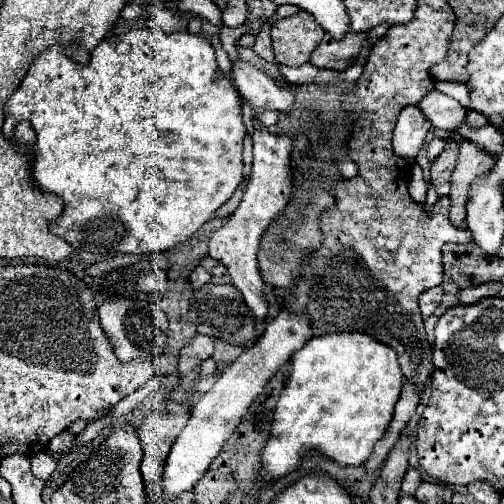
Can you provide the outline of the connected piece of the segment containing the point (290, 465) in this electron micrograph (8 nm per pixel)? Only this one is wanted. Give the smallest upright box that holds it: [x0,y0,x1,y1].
[256,331,404,485]

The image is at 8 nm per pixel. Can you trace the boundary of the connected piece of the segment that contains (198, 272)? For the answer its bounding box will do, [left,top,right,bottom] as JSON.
[188,265,212,287]

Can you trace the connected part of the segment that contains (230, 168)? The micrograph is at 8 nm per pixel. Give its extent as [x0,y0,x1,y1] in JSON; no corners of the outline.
[4,29,244,257]

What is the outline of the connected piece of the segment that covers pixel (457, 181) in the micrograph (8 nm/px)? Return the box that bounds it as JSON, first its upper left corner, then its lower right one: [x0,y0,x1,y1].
[450,141,496,229]

